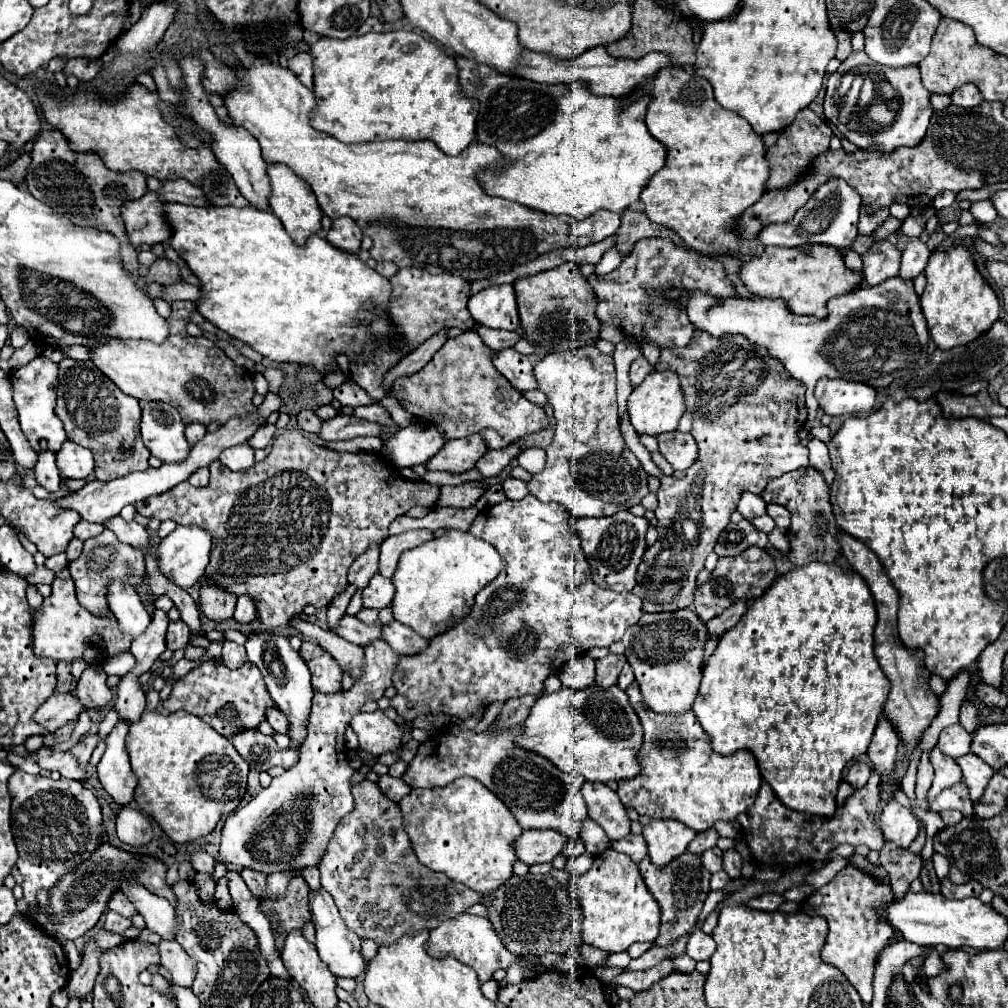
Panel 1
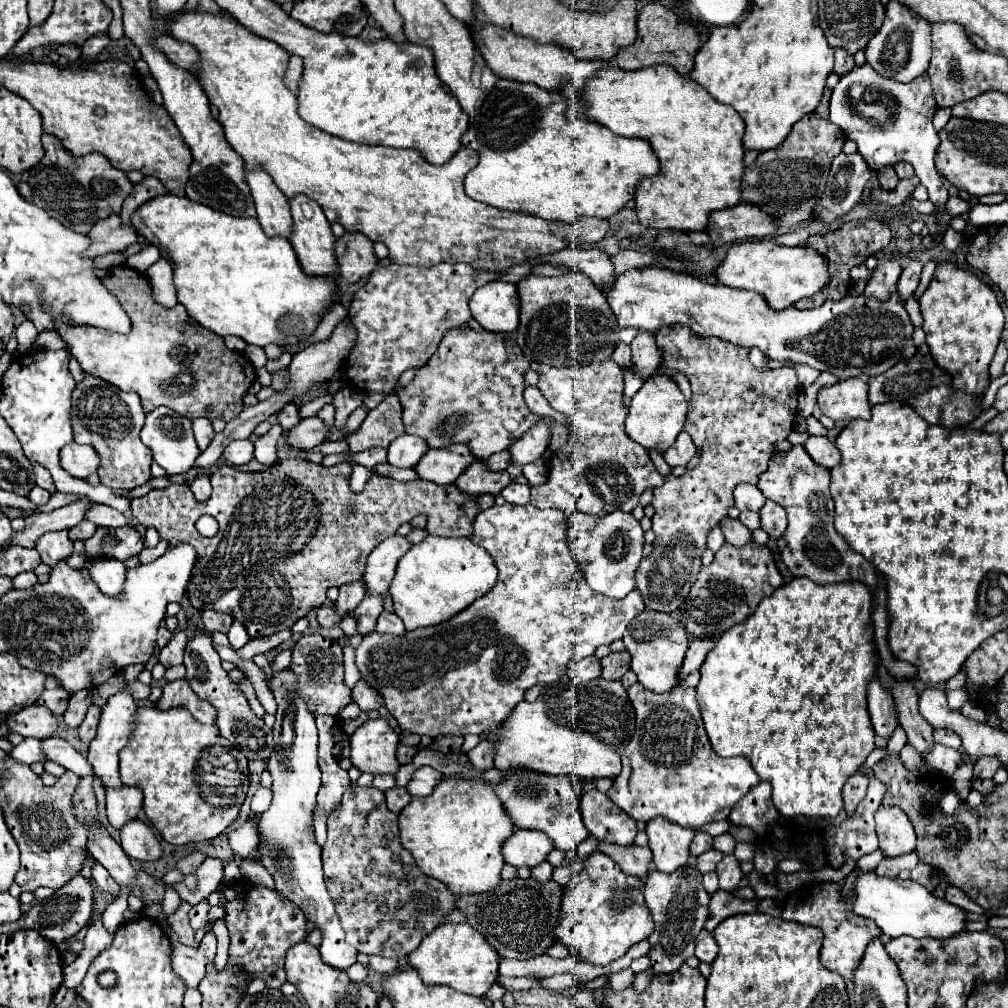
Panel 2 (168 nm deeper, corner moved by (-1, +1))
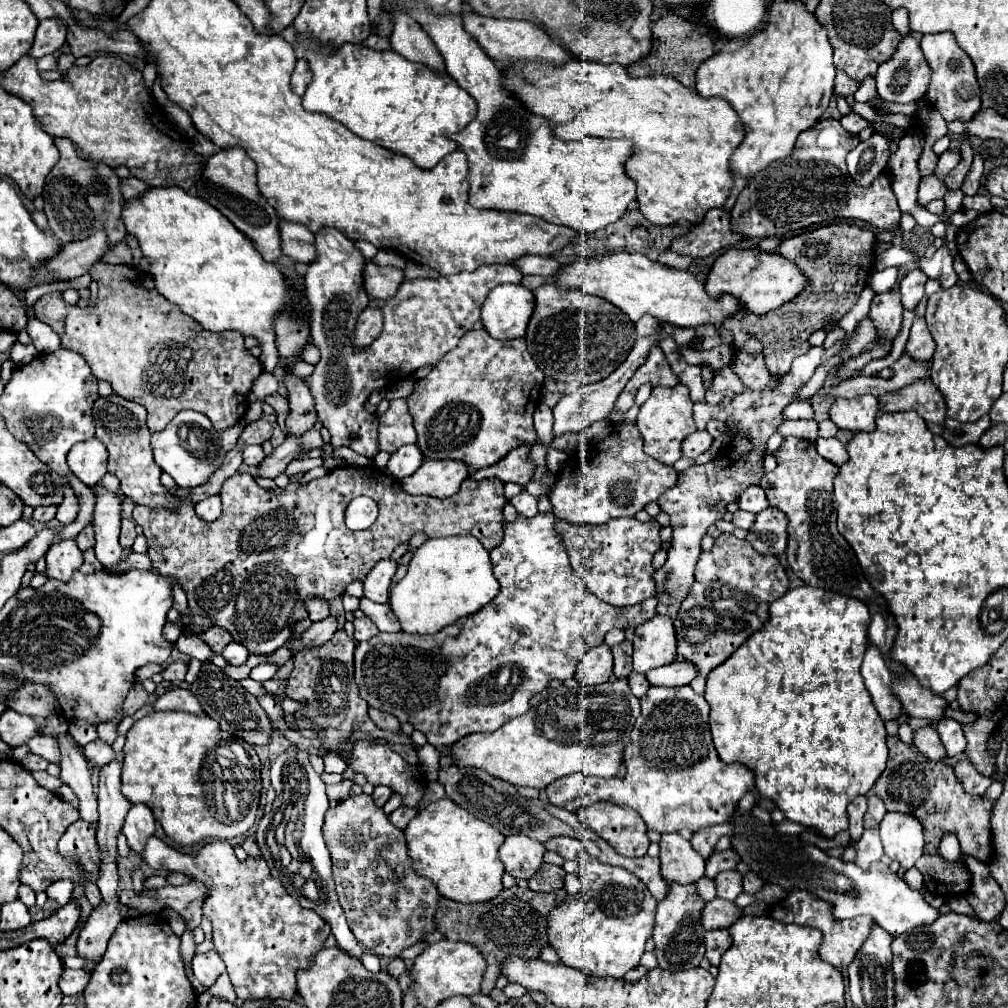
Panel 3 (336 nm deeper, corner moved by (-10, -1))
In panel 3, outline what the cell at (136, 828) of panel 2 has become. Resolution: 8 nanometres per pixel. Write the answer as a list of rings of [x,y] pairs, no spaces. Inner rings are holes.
[[[150,837],[142,859],[154,869],[184,873],[210,889],[202,915],[212,923],[214,951],[226,963],[226,973],[240,999],[292,999],[296,995],[296,973],[310,967],[330,927],[284,891],[262,857],[238,861],[228,841],[210,841],[192,857]]]

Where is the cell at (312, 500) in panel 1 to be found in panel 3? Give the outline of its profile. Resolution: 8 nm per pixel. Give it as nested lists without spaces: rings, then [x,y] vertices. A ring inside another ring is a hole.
[[[338,467],[328,471],[324,477],[310,481],[308,485],[300,485],[296,481],[290,483],[290,487],[284,491],[266,491],[258,487],[252,475],[244,473],[230,477],[222,485],[222,515],[212,523],[202,521],[190,503],[182,503],[178,511],[136,505],[134,521],[144,529],[144,537],[148,539],[148,557],[154,569],[158,569],[162,575],[176,577],[188,595],[188,623],[192,633],[202,633],[210,625],[218,625],[222,629],[228,629],[228,633],[232,633],[232,639],[236,643],[242,643],[250,655],[270,655],[290,639],[294,623],[308,617],[304,609],[304,599],[308,595],[326,597],[328,601],[336,595],[342,595],[352,581],[364,581],[368,571],[378,561],[388,559],[392,551],[398,545],[408,543],[414,533],[422,531],[430,539],[474,535],[486,551],[496,549],[496,545],[500,545],[504,539],[502,509],[506,505],[506,497],[502,487],[504,485],[500,479],[474,481],[468,477],[454,497],[414,497],[404,493],[398,483],[388,485],[388,477],[374,467]],[[358,495],[372,497],[380,509],[378,519],[368,531],[350,531],[344,525],[344,511],[348,503]]]

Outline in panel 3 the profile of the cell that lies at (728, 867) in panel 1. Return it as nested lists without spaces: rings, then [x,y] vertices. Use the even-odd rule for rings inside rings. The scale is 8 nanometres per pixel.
[[[724,871],[714,877],[716,895],[720,899],[734,901],[742,893],[742,875],[738,871]]]

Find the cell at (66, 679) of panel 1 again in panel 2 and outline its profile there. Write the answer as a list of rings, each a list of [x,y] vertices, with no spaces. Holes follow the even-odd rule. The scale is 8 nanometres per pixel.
[[[47,677],[45,681],[45,691],[39,697],[37,703],[47,705],[51,711],[55,711],[57,715],[63,715],[67,711],[67,703],[69,703],[69,693],[61,687],[61,683],[55,677]]]

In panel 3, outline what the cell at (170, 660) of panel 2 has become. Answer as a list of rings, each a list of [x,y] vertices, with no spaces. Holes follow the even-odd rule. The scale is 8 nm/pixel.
[[[174,661],[172,665],[168,665],[168,667],[162,671],[162,677],[164,677],[166,681],[170,681],[172,687],[178,687],[178,685],[184,681],[186,671],[188,671],[188,665],[186,665],[186,663]]]

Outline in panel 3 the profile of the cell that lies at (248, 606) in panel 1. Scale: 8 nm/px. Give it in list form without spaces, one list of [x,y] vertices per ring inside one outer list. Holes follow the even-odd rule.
[[[230,643],[226,645],[226,649],[222,651],[222,657],[226,659],[228,665],[244,665],[248,659],[248,649],[244,649],[244,645],[240,643]]]

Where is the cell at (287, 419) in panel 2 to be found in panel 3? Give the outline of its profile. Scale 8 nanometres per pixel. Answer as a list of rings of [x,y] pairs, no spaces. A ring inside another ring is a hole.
[[[272,393],[272,395],[268,395],[268,397],[266,397],[266,403],[274,407],[276,417],[278,417],[278,423],[280,423],[280,427],[286,431],[284,421],[286,421],[286,415],[288,415],[288,399],[286,399],[286,397],[282,397],[280,393]]]

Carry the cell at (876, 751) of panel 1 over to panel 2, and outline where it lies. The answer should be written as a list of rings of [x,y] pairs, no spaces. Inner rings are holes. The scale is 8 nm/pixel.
[[[873,681],[867,689],[867,703],[869,703],[869,715],[873,721],[873,729],[879,737],[891,737],[895,727],[899,725],[895,701],[893,695],[881,687],[881,683]]]

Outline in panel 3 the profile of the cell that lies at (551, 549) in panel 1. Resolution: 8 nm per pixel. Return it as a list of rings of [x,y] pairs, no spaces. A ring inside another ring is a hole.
[[[538,513],[532,519],[518,515],[516,523],[504,525],[504,541],[490,553],[494,577],[500,581],[500,593],[480,611],[458,619],[434,635],[408,635],[404,631],[378,633],[358,643],[354,649],[354,677],[360,697],[374,709],[394,713],[400,723],[412,723],[414,729],[428,737],[430,745],[448,747],[470,733],[496,731],[510,719],[526,713],[528,701],[544,691],[552,679],[564,681],[574,677],[584,653],[600,645],[606,631],[614,627],[636,627],[656,615],[656,597],[632,607],[612,607],[584,589],[584,581],[570,567],[568,553],[556,535],[554,523],[554,513]]]

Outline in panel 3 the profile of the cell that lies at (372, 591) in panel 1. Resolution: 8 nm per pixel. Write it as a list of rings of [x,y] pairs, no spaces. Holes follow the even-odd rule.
[[[368,617],[354,619],[354,639],[356,641],[368,641],[368,639],[376,637],[378,633],[380,633],[378,627]]]

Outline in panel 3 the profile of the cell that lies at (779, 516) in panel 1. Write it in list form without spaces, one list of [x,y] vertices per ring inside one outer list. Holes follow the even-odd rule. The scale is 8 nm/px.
[[[768,507],[756,515],[752,529],[748,529],[746,541],[758,549],[760,555],[778,555],[786,549],[788,519],[774,507]]]

